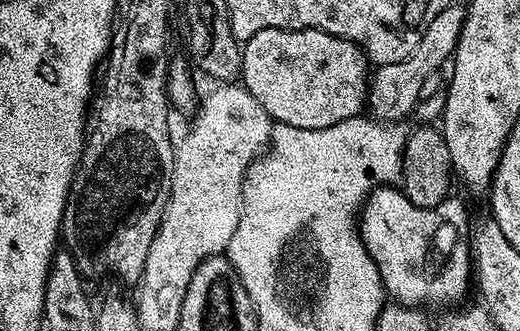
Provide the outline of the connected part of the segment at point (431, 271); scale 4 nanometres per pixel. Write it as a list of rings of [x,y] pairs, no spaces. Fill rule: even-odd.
[[[394,186],[375,188],[366,197],[360,209],[362,245],[376,264],[385,295],[391,301],[411,306],[454,306],[472,288],[472,216],[460,201],[453,200],[435,208],[417,208],[404,202],[403,193]],[[402,216],[411,216],[414,224]]]

